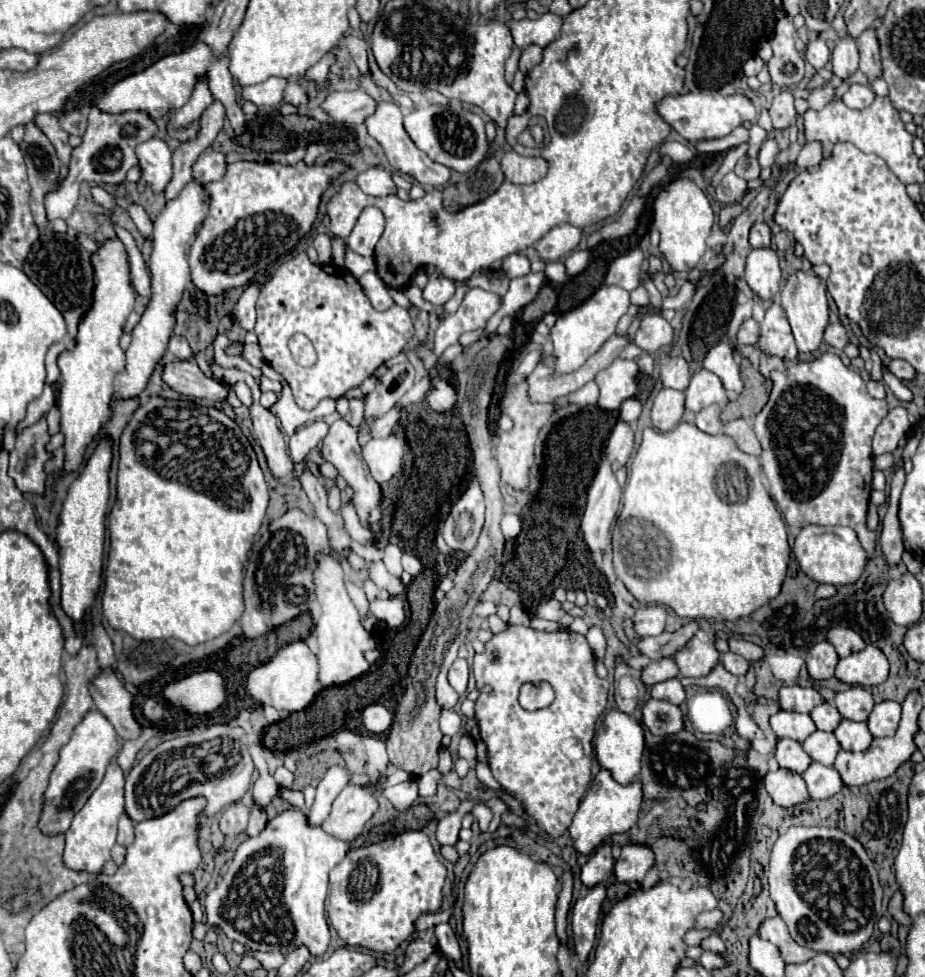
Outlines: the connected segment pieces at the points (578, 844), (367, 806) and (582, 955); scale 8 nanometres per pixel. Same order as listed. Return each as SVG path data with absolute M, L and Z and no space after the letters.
M600 770L586 792L584 800L580 802L578 812L574 814L572 826L570 826L570 836L574 840L574 848L582 854L590 854L598 844L608 840L612 834L620 834L630 830L636 824L638 812L642 804L642 782L634 780L628 786L618 784L608 770Z
M350 782L334 800L330 816L324 820L322 830L338 840L352 842L362 834L364 824L376 812L374 786L362 786Z
M596 884L588 890L586 896L578 898L572 908L572 932L574 932L574 946L576 956L580 960L586 960L594 940L596 940L596 924L600 918L600 906L606 898L606 886Z

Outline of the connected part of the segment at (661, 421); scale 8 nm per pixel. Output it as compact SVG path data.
M662 388L654 398L652 424L658 430L668 432L670 428L674 428L680 422L684 414L684 404L686 404L686 394L682 390Z

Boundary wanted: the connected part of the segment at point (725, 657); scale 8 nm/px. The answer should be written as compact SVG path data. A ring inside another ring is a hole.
M732 652L722 654L722 664L724 664L724 668L726 668L730 674L734 674L734 676L746 676L746 672L748 672L748 668L750 668L750 664L748 664L746 658L742 658L742 656L738 656L738 654L732 654Z

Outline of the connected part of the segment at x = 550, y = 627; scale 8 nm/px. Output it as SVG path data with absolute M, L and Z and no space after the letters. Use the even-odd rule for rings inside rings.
M532 618L530 626L534 630L540 630L540 632L556 632L558 628L562 628L560 622L552 622L552 620L542 620L542 618Z

